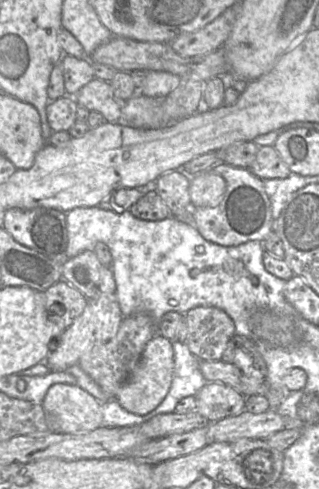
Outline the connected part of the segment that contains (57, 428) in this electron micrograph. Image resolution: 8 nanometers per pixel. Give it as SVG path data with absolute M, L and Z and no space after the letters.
M77 384L52 385L42 403L49 432L78 434L101 427L100 403Z

